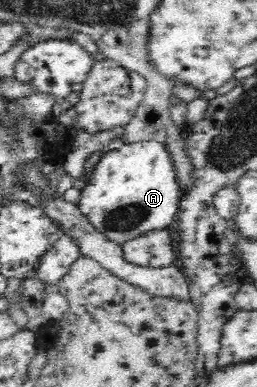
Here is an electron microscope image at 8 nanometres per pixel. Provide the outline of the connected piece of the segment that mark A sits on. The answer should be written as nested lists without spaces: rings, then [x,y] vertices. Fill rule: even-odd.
[[[137,141],[103,154],[77,204],[96,231],[123,245],[145,232],[168,228],[180,210],[180,198],[176,165],[168,145],[160,141]]]

